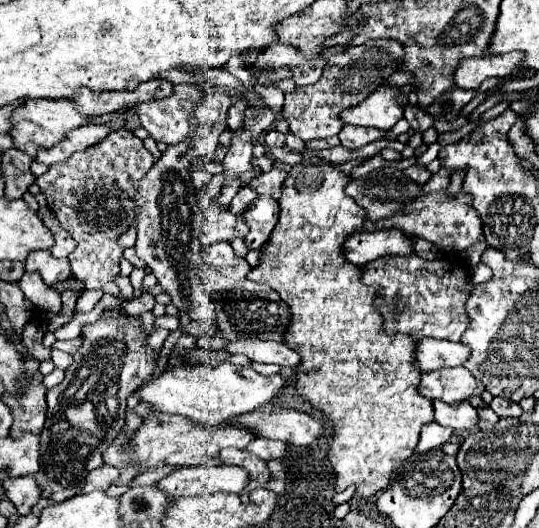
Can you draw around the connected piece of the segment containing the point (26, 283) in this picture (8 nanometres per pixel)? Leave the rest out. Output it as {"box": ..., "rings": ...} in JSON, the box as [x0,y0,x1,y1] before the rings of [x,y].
{"box":[19,272,61,316],"rings":[[[25,272],[19,280],[19,286],[27,294],[27,298],[47,316],[53,316],[61,310],[61,296],[55,290],[49,290],[39,272]]]}

